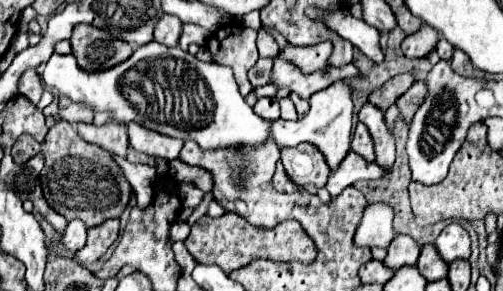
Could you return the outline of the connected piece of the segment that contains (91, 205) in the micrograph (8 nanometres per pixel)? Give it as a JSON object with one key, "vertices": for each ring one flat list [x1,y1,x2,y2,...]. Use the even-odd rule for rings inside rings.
{"vertices":[[57,121,45,141,41,143,45,167,41,171,43,195,51,209,61,213,67,221,81,219,87,227,101,225,107,219,121,217,131,201,131,185,123,177,113,155,97,145,85,143,75,127,67,121]]}

